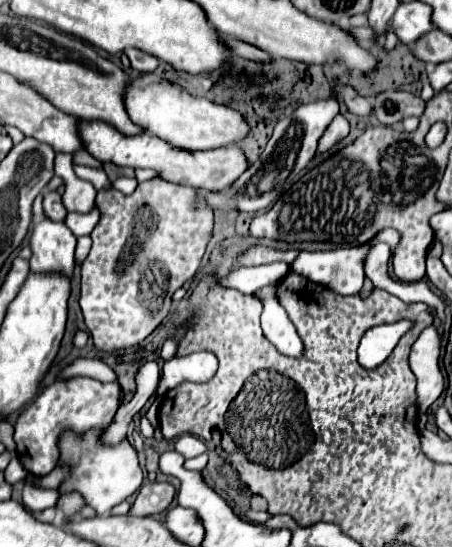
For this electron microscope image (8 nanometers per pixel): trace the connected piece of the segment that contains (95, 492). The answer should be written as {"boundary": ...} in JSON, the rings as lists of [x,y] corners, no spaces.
{"boundary":[[[91,429],[85,433],[63,431],[59,437],[61,455],[57,465],[69,465],[69,469],[73,469],[73,477],[67,477],[61,493],[77,491],[83,501],[95,509],[97,515],[109,515],[115,505],[125,501],[141,487],[143,473],[137,461],[137,451],[127,439],[121,441],[121,445],[105,445],[101,441],[101,433],[105,433],[105,429]]]}

